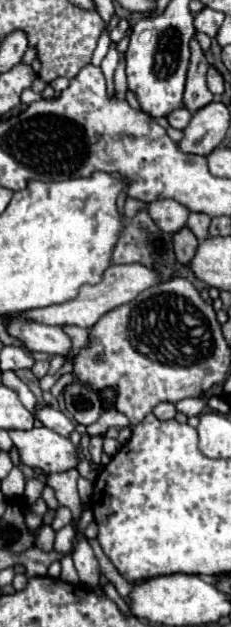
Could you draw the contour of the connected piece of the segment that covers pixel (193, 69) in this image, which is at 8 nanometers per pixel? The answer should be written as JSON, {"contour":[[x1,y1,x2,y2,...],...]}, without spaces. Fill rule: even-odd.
{"contour":[[191,38,191,62,187,72,187,86,185,86,185,108,191,112,207,106,213,100,213,94,207,88,207,68,209,62,195,38]]}

